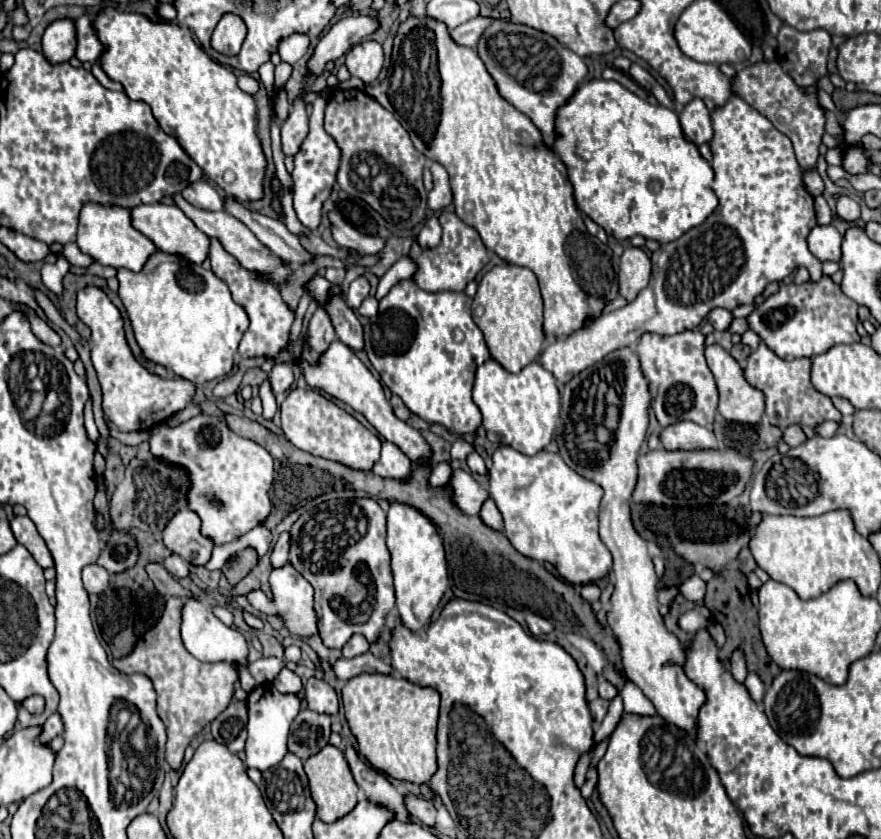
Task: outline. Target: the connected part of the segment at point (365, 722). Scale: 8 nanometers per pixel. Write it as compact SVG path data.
M362 673L346 681L342 689L342 703L346 711L346 721L350 731L358 741L358 751L364 755L370 765L394 779L410 781L416 785L430 783L436 773L436 723L438 723L438 705L440 695L432 687L418 687L408 679L398 675L380 675L380 673Z

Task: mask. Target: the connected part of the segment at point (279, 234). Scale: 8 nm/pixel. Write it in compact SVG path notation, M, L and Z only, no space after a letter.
M228 195L224 197L224 211L232 213L238 221L242 221L268 249L272 249L284 261L302 265L314 261L314 255L302 247L300 239L292 235L280 219L260 215L258 211L244 207L242 203L238 203Z

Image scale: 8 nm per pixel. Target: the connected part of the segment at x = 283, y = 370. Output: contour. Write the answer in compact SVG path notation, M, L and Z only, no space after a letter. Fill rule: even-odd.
M286 363L284 365L274 365L274 369L270 371L268 379L270 379L272 391L276 395L280 395L280 393L286 393L292 387L292 383L294 383L294 371Z

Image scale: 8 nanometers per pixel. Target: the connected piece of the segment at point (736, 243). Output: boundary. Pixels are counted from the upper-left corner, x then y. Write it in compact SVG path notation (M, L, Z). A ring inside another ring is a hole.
M732 95L724 107L712 111L714 137L710 141L712 149L712 169L714 169L714 189L718 197L716 211L700 225L686 231L680 239L666 243L652 253L652 279L638 297L622 309L602 315L592 325L556 339L552 345L546 345L538 357L540 365L548 369L560 383L568 383L576 373L604 359L608 353L620 347L632 347L638 343L640 335L646 331L658 335L674 335L684 329L694 329L710 309L724 307L736 309L738 305L752 303L764 287L772 281L782 281L798 267L806 267L810 279L818 281L823 276L822 263L810 253L806 245L808 225L816 225L814 201L802 183L802 169L794 157L790 139L780 133L762 113L744 103L738 95Z

